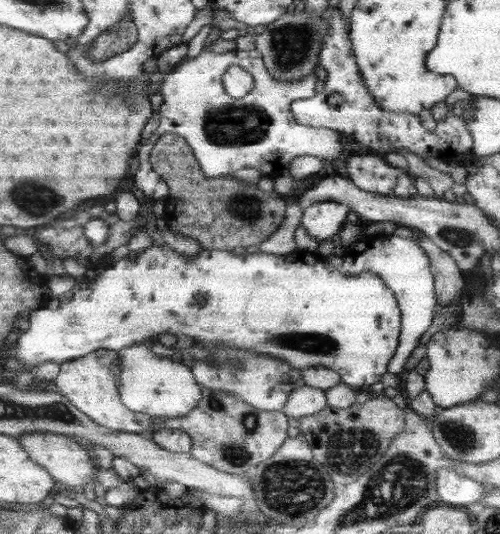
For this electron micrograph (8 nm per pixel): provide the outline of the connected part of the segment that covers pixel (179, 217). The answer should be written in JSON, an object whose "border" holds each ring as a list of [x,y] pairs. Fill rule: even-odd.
{"border":[[[169,133],[167,136],[161,137],[159,143],[153,148],[151,159],[155,169],[159,170],[159,173],[162,173],[171,184],[172,194],[166,200],[165,218],[177,232],[199,239],[205,249],[233,251],[235,247],[247,248],[251,245],[259,245],[281,229],[281,226],[287,221],[291,203],[289,197],[274,191],[265,192],[257,184],[249,184],[247,181],[235,179],[235,175],[232,174],[223,174],[219,177],[207,176],[194,148],[182,135]]]}

